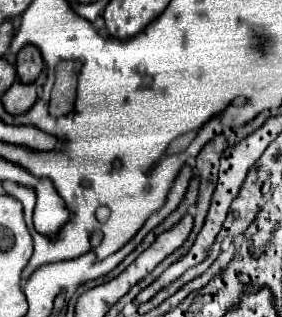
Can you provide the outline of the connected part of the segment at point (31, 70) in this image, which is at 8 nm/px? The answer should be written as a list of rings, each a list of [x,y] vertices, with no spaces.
[[[25,45],[19,53],[17,53],[17,75],[23,83],[33,83],[39,73],[43,71],[43,57],[39,53],[39,49],[35,45]]]

